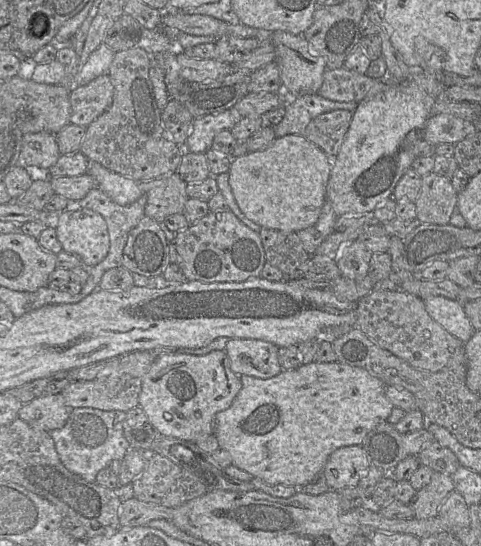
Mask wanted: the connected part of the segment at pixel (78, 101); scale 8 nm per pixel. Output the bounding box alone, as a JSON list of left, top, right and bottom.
[70,74,114,127]

